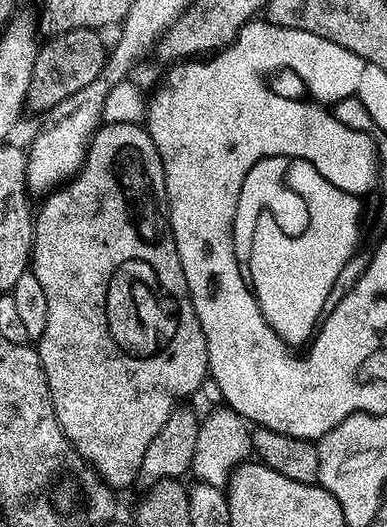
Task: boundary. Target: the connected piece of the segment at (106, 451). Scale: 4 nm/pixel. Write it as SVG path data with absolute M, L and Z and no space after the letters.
M108 123L99 128L95 132L94 138L91 139L91 148L87 151L87 159L80 167L78 175L70 180L69 185L62 189L56 190L40 209L39 213L33 219L33 242L31 245L31 261L30 270L35 271L35 279L39 282L39 287L43 290L43 303L47 306L47 316L43 319L43 336L37 342L37 350L39 352L39 363L45 369L45 377L49 381L49 393L53 401L53 409L57 413L57 421L61 425L63 435L72 445L75 446L75 452L83 458L84 463L95 471L95 474L112 489L120 489L119 487L127 487L134 479L140 478L139 470L141 469L141 460L145 458L145 449L149 449L149 445L153 442L153 437L157 437L157 433L161 433L161 425L165 425L165 421L169 421L169 413L175 409L177 401L183 401L187 395L187 391L195 391L206 380L209 375L207 366L207 338L201 329L201 321L195 312L195 306L191 300L191 294L187 288L185 281L185 273L181 269L181 257L177 253L177 245L175 238L171 232L171 221L167 213L167 190L165 189L165 169L161 157L157 153L157 149L153 145L151 135L138 123Z

